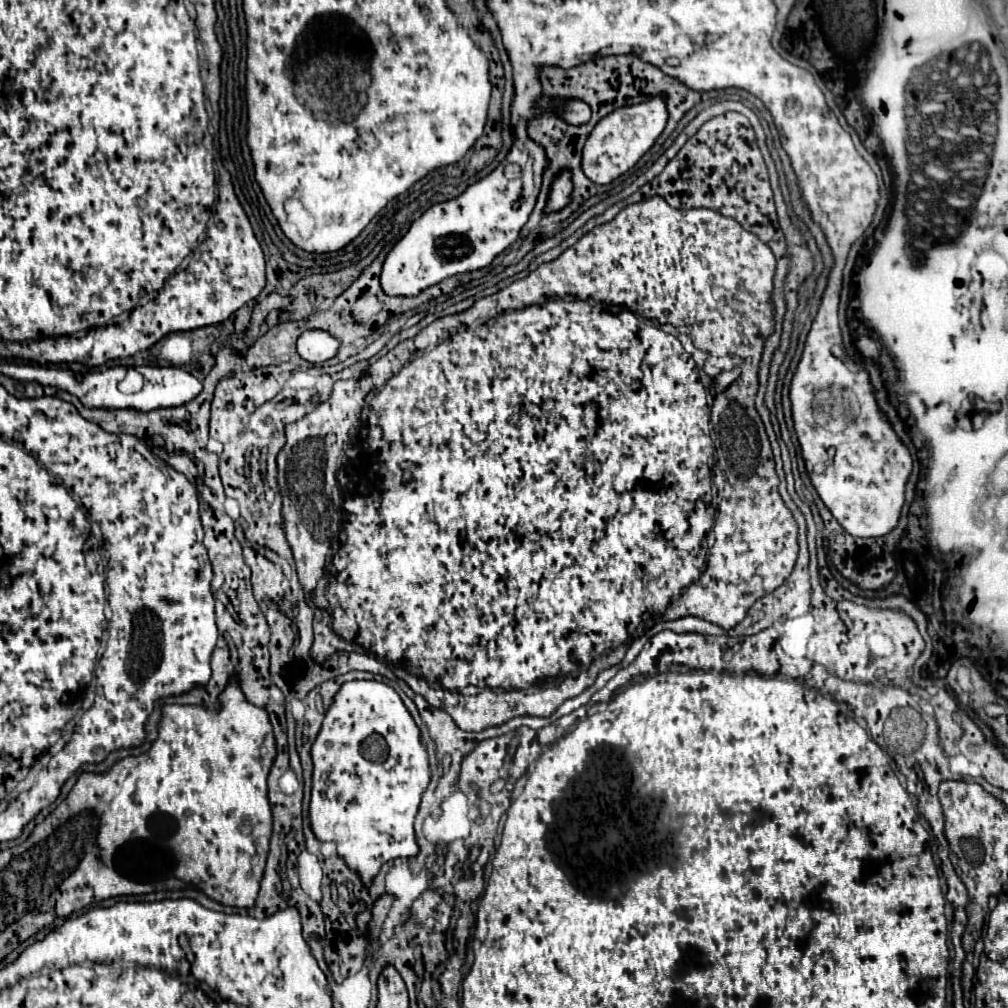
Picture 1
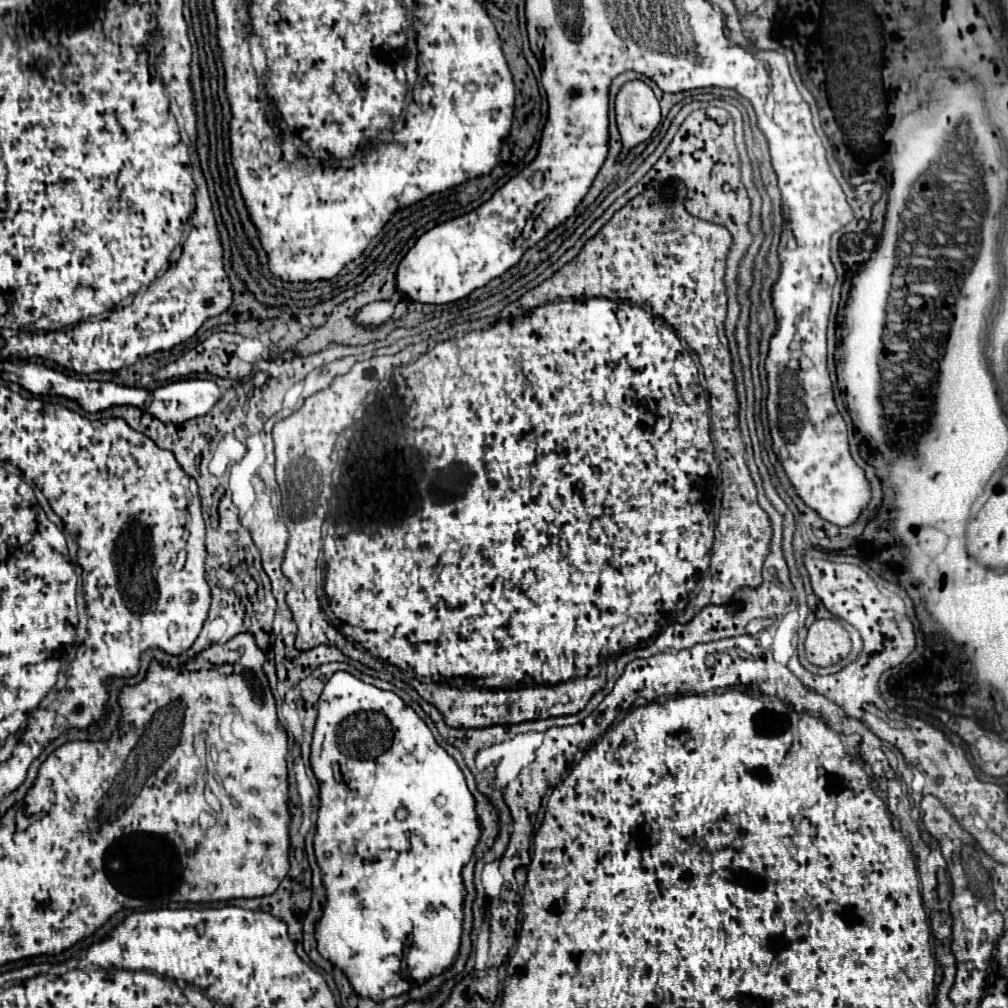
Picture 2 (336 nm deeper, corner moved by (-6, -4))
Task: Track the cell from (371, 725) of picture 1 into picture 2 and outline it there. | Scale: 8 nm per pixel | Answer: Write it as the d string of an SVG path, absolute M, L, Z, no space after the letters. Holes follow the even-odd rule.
M335 672L331 680L325 684L319 704L317 704L317 722L313 732L313 744L311 744L311 768L315 772L315 778L319 784L319 810L317 810L317 830L315 830L315 858L321 868L321 880L325 888L325 902L321 906L321 918L315 924L315 938L317 938L317 950L323 958L333 962L337 968L343 970L343 974L349 978L353 990L361 998L371 998L373 1002L383 1002L395 996L401 996L409 992L415 984L425 984L429 978L443 974L447 968L453 966L459 944L461 944L461 932L463 932L463 900L467 896L461 870L471 860L473 850L481 838L481 824L475 812L475 798L467 788L465 776L457 762L435 742L431 730L427 724L415 714L411 706L407 706L397 694L379 690L371 684L361 682L359 678L351 676L349 672ZM367 744L375 744L375 750L369 750ZM333 762L339 762L341 766L341 778L335 778ZM405 808L405 818L397 818L397 812ZM355 844L357 854L345 856L347 850Z

